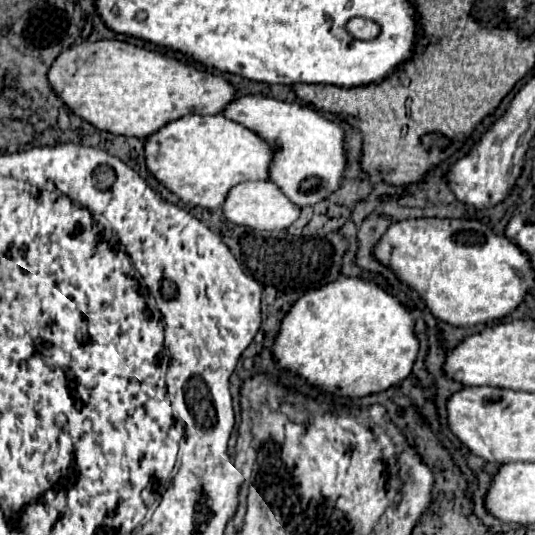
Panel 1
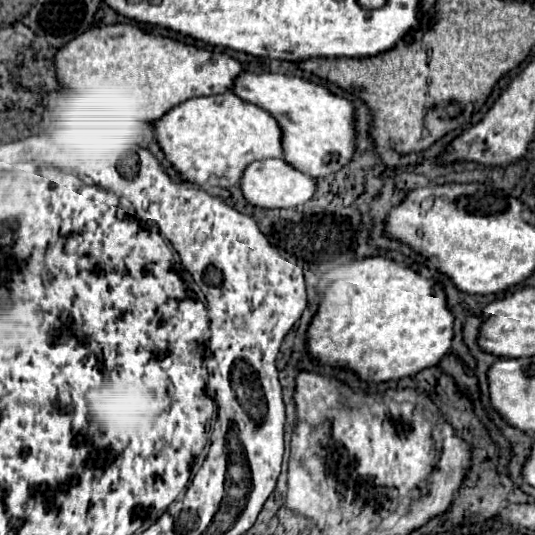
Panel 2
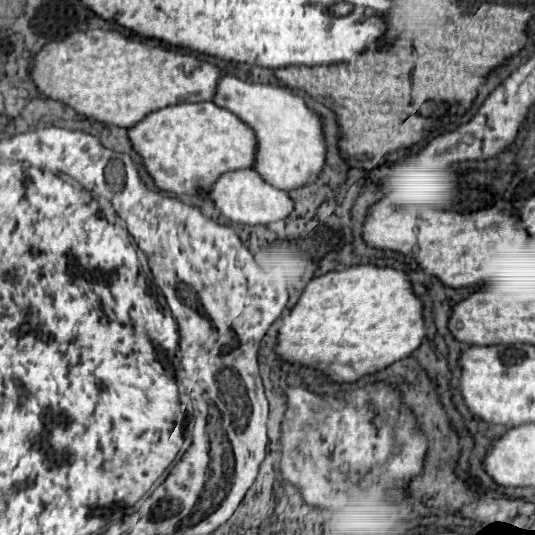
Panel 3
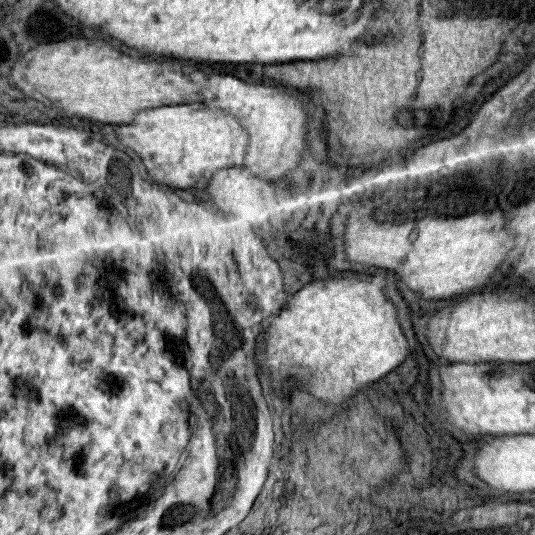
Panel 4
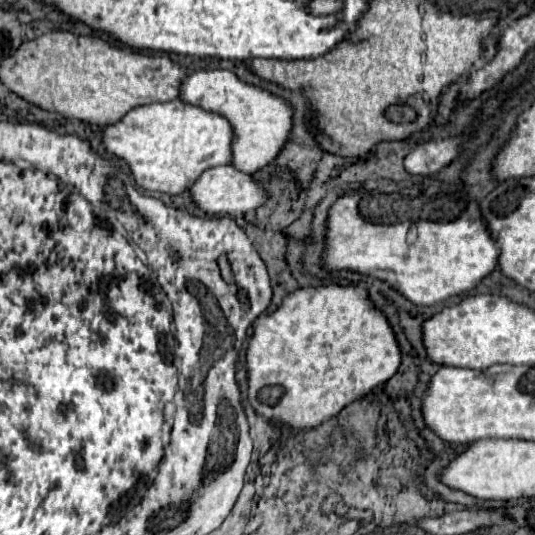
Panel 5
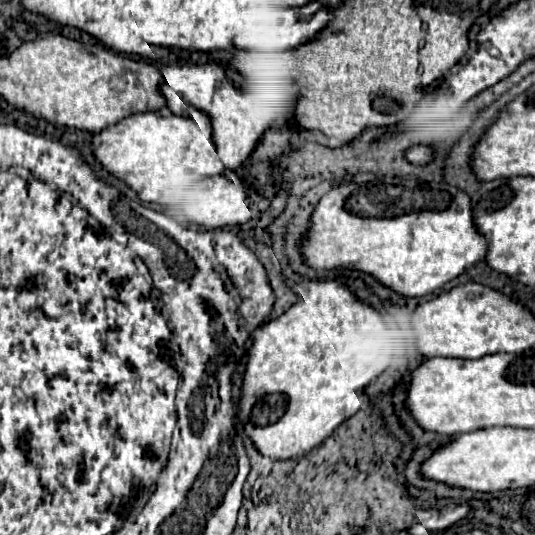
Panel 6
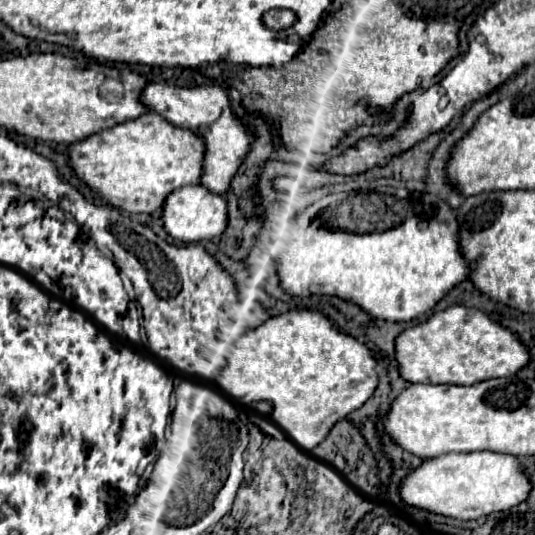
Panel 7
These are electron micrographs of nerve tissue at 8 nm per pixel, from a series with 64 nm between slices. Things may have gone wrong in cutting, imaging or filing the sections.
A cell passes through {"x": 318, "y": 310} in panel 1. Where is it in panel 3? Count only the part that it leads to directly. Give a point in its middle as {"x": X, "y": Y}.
{"x": 356, "y": 320}

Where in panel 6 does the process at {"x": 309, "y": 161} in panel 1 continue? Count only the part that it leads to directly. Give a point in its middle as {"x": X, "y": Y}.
{"x": 239, "y": 117}

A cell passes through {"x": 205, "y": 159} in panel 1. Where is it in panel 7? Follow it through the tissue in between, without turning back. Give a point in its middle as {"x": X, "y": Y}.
{"x": 136, "y": 167}

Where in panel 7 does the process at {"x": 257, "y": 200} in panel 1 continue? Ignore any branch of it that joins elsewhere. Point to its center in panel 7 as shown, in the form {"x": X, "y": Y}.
{"x": 194, "y": 213}

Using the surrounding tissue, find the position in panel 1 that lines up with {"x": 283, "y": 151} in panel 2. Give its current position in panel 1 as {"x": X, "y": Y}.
{"x": 257, "y": 174}

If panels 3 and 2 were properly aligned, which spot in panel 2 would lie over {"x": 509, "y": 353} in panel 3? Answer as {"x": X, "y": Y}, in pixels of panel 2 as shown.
{"x": 528, "y": 367}

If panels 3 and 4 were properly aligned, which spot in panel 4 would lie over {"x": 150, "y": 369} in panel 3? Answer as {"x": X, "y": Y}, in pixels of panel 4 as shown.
{"x": 161, "y": 359}

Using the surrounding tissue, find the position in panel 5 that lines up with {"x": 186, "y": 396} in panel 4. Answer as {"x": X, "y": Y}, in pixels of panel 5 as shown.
{"x": 174, "y": 396}

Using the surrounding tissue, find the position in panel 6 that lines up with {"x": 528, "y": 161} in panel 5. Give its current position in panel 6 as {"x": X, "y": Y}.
{"x": 528, "y": 155}

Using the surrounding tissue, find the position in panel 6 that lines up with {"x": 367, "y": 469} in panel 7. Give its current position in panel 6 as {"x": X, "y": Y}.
{"x": 372, "y": 471}

